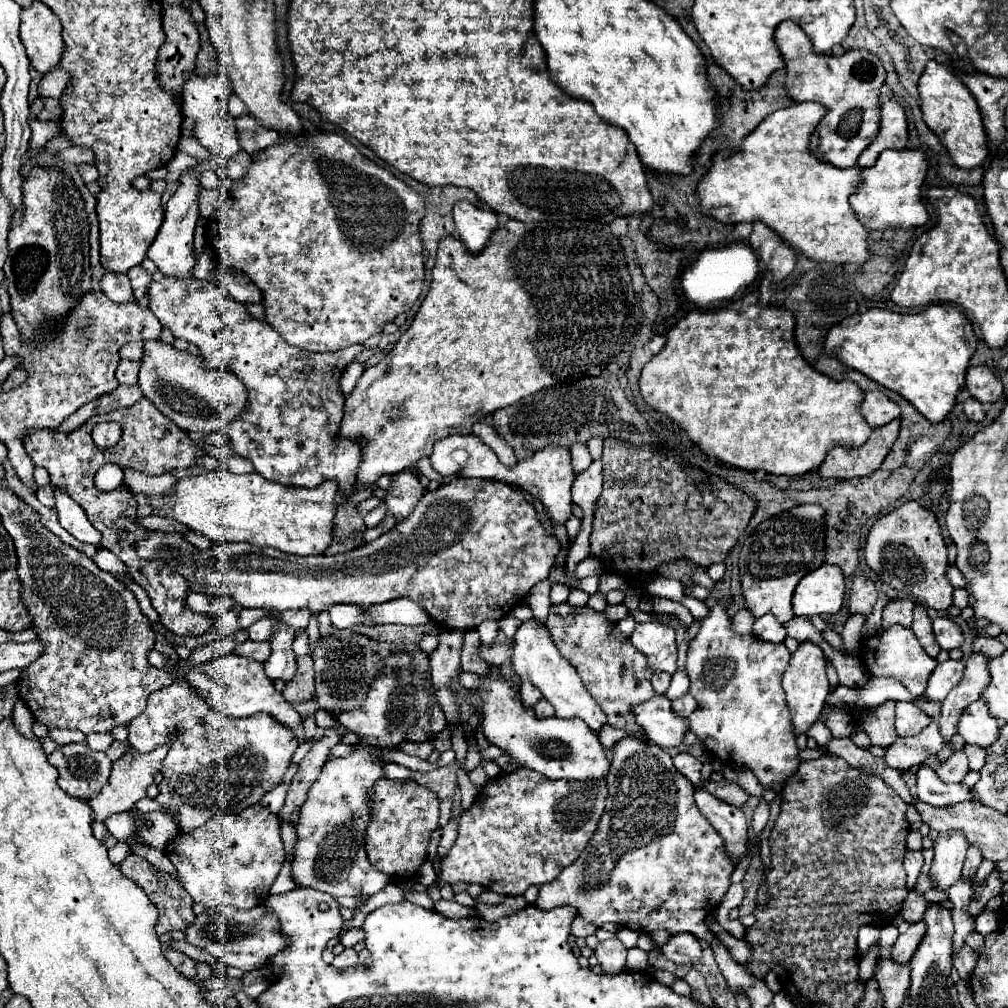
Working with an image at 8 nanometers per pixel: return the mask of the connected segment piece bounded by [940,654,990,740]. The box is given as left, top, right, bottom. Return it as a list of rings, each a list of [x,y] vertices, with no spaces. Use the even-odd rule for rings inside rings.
[[[970,654],[970,658],[964,660],[964,678],[958,682],[958,686],[948,694],[948,698],[942,702],[942,716],[940,716],[940,732],[946,740],[950,740],[956,734],[956,724],[960,712],[976,702],[980,698],[982,688],[990,680],[988,668],[986,668],[986,656],[982,654]]]

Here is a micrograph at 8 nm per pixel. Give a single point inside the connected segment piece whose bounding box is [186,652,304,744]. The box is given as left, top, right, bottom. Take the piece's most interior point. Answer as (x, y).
(237, 686)

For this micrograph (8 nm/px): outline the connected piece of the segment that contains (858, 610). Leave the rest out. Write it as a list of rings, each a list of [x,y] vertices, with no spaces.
[[[854,576],[852,580],[852,588],[850,588],[850,596],[848,596],[848,614],[860,614],[864,618],[868,618],[872,614],[872,608],[878,600],[878,590],[874,586],[874,582],[866,576]]]

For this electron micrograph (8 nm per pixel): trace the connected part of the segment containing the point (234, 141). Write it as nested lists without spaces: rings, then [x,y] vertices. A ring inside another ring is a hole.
[[[220,70],[214,76],[198,76],[194,74],[192,78],[186,80],[184,86],[184,104],[182,104],[182,112],[184,116],[190,116],[196,120],[196,128],[194,128],[194,136],[198,138],[198,142],[210,150],[210,154],[222,158],[222,162],[226,164],[230,158],[234,158],[236,154],[242,152],[238,134],[236,134],[236,124],[234,118],[228,114],[228,98],[232,96],[232,86],[230,86],[230,78],[224,70]]]

